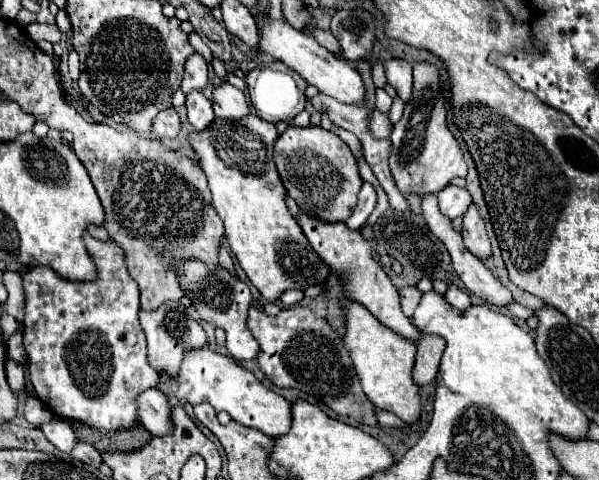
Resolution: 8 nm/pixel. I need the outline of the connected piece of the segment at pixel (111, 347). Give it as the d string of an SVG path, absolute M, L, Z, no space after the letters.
M90 233L82 237L88 255L96 265L94 281L68 281L54 269L32 267L22 275L26 295L26 319L24 319L24 349L28 355L30 383L38 399L58 417L76 419L98 431L128 429L138 423L134 399L138 393L150 389L158 381L158 373L146 359L146 339L138 323L138 285L126 269L124 249L114 241L98 241Z

